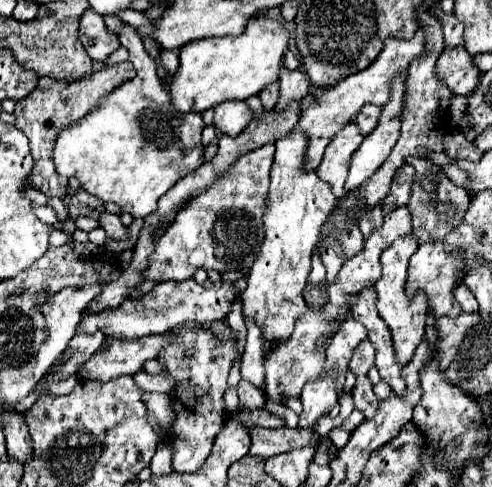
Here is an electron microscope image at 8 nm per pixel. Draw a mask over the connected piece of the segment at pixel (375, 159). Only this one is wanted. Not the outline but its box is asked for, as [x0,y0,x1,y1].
[346,71,406,191]

